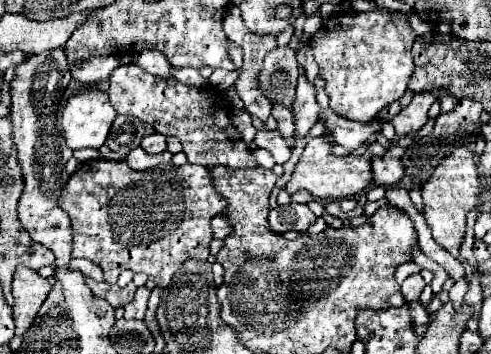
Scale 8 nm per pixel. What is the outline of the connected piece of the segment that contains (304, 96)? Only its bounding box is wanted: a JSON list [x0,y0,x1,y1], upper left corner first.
[293,75,319,143]

